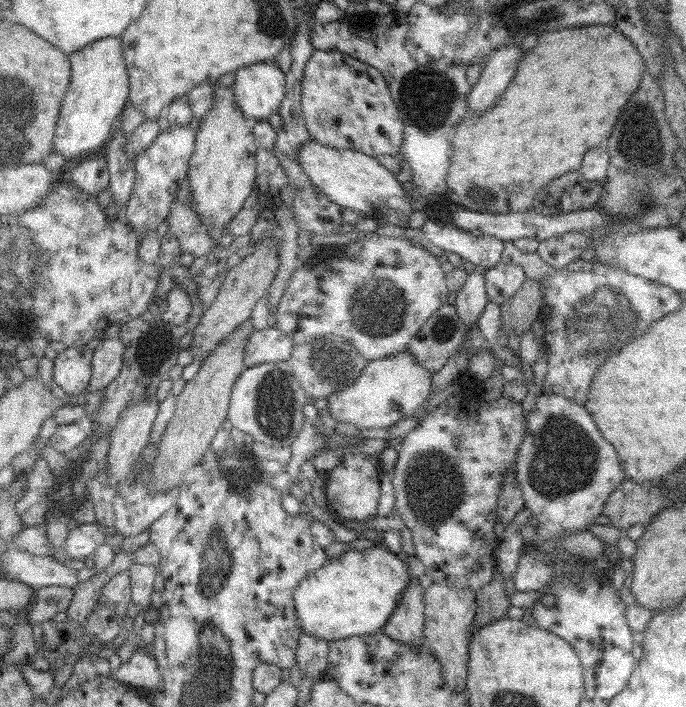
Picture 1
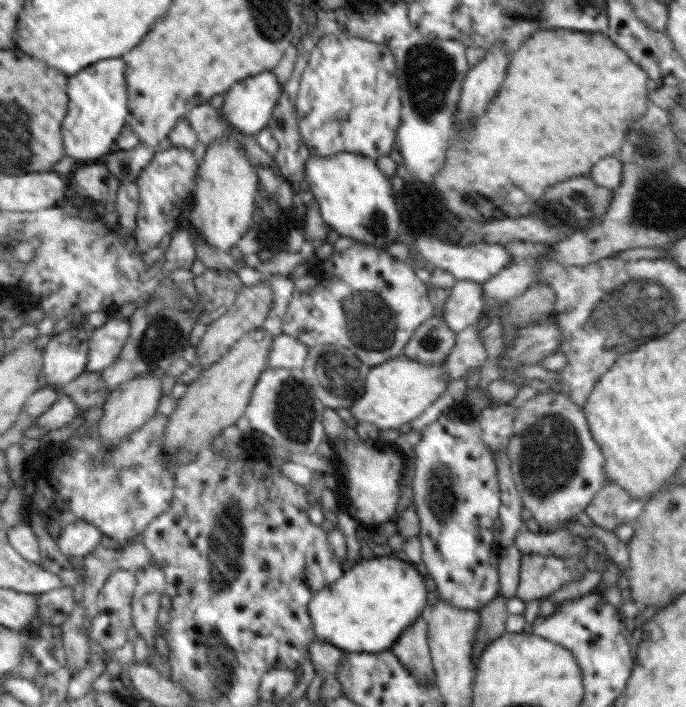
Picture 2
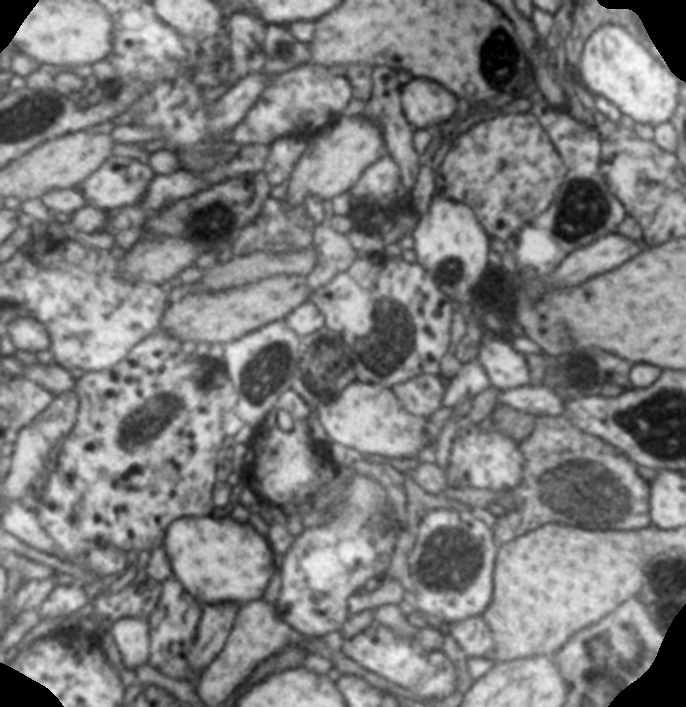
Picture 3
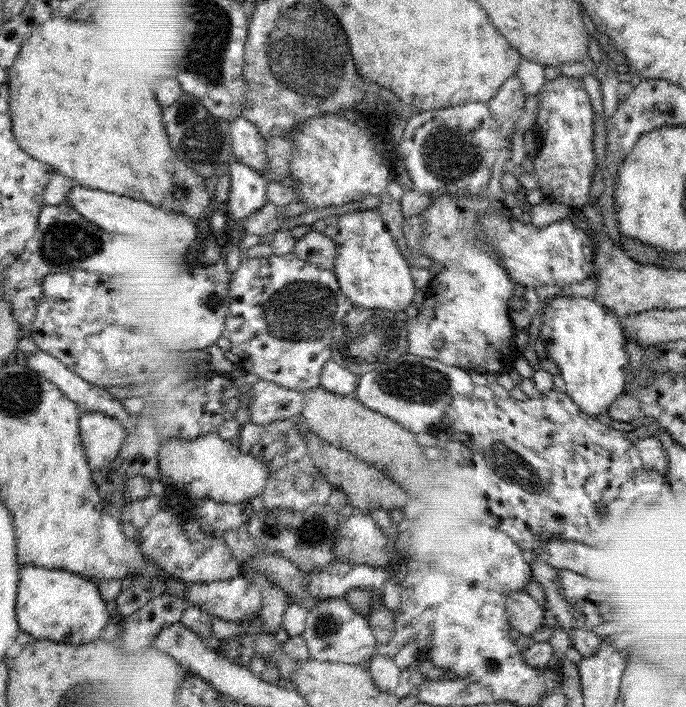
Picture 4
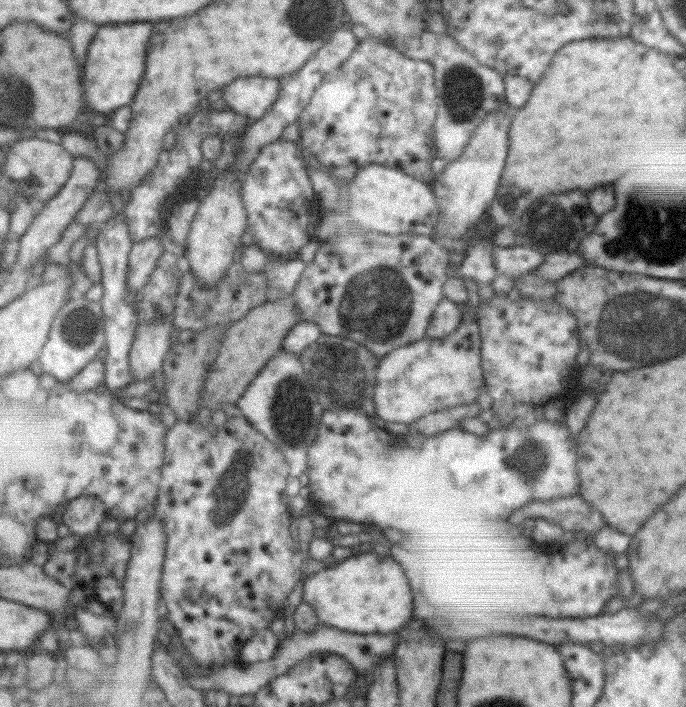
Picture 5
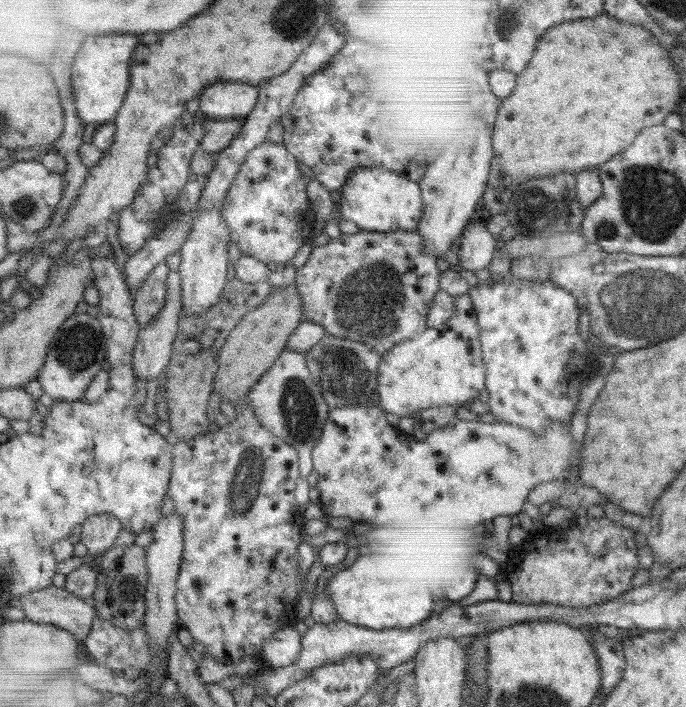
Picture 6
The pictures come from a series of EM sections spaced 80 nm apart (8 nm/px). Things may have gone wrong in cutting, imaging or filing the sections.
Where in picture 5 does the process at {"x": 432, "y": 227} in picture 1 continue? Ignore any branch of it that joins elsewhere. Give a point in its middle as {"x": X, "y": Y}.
{"x": 515, "y": 262}

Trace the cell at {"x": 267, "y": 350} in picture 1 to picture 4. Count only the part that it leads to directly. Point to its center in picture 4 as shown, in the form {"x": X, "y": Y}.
{"x": 336, "y": 377}

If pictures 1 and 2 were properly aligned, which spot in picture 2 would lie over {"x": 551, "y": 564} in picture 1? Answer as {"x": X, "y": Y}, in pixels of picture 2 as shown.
{"x": 548, "y": 571}

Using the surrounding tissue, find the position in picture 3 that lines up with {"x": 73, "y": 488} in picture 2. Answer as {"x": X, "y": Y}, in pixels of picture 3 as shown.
{"x": 49, "y": 291}

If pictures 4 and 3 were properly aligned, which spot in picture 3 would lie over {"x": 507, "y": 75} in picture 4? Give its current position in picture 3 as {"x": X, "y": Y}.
{"x": 491, "y": 640}

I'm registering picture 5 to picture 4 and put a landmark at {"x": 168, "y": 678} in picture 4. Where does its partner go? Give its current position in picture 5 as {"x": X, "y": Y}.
{"x": 44, "y": 174}

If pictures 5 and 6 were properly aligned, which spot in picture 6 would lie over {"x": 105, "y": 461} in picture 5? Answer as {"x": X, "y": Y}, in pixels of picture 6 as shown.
{"x": 113, "y": 477}

